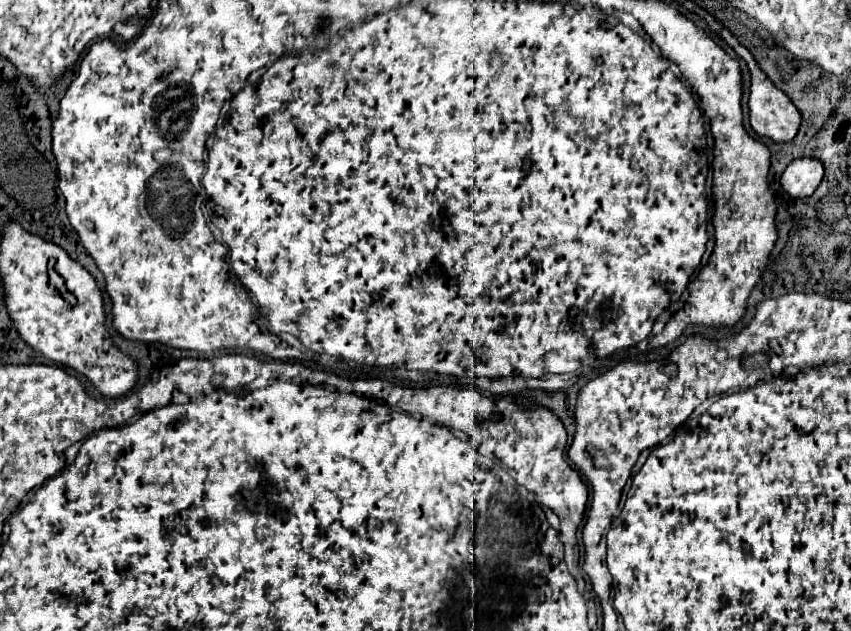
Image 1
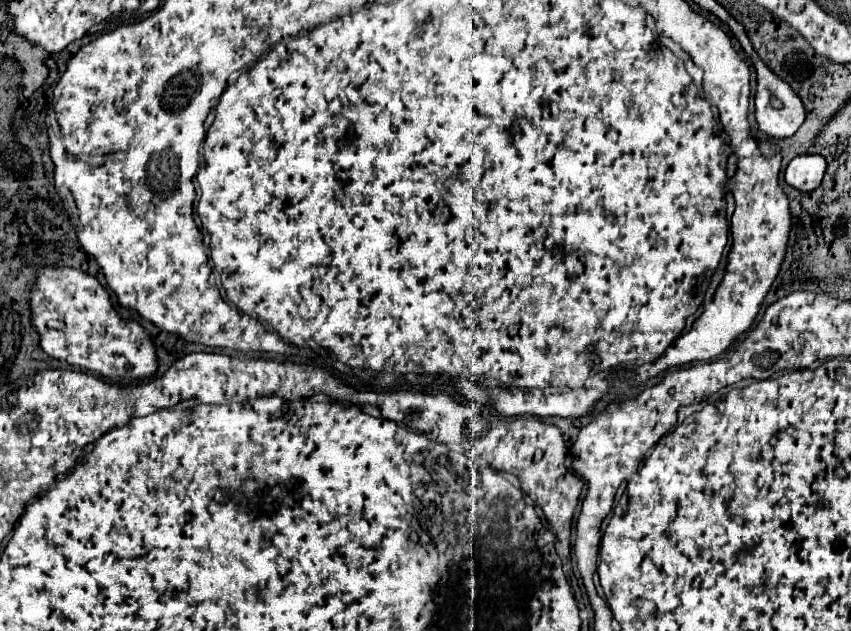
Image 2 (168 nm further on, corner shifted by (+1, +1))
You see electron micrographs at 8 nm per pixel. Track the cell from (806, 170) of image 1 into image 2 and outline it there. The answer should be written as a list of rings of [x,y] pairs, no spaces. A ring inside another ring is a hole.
[[[818,154],[796,156],[786,168],[786,184],[800,192],[812,192],[820,186],[826,170],[826,160]]]

